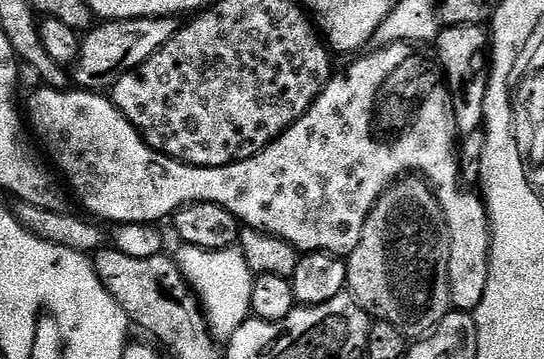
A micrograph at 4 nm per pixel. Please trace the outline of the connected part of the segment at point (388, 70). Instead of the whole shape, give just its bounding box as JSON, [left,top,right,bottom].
[26,41,492,313]

